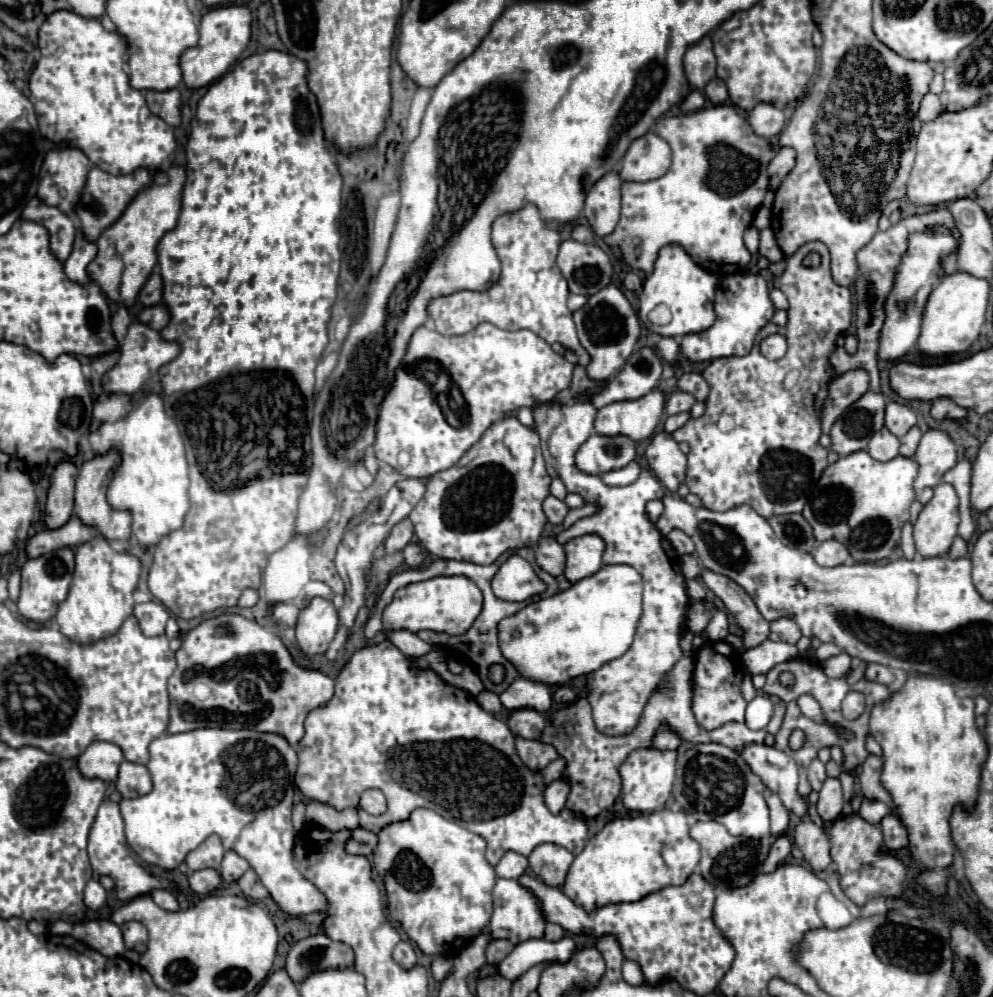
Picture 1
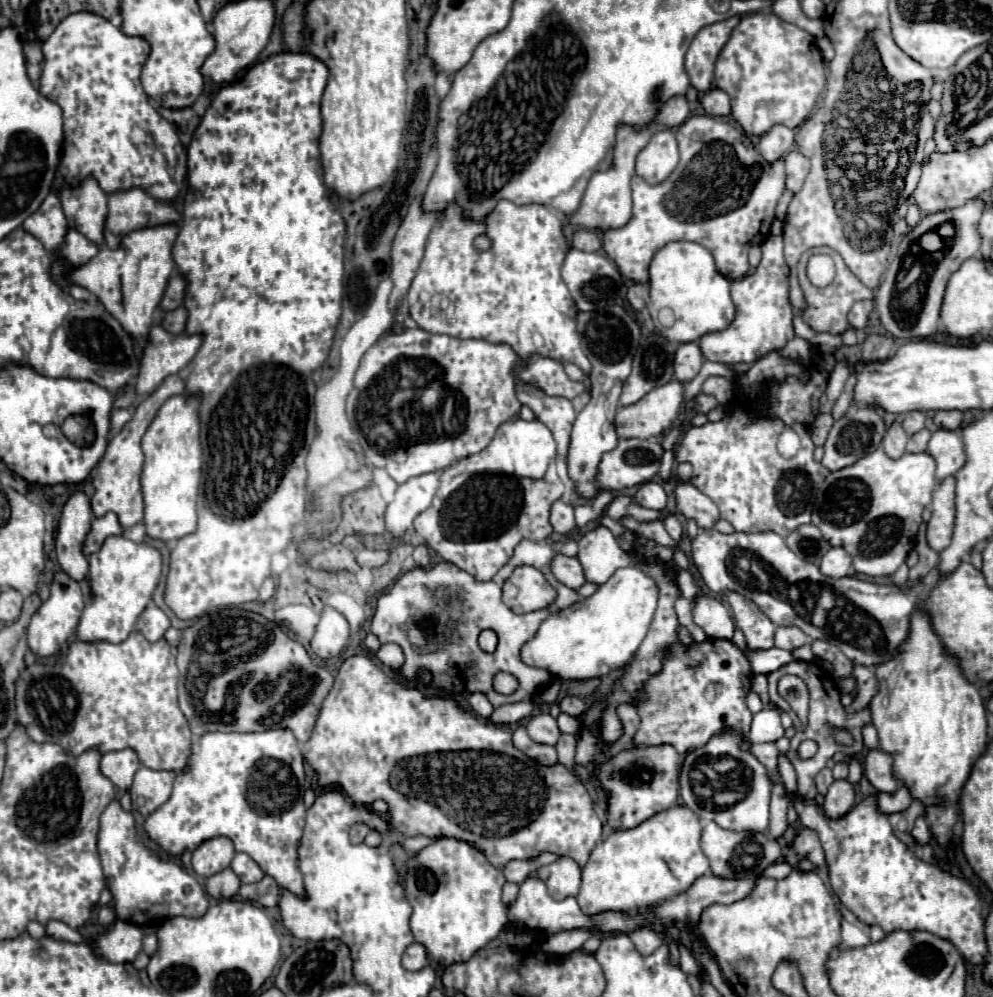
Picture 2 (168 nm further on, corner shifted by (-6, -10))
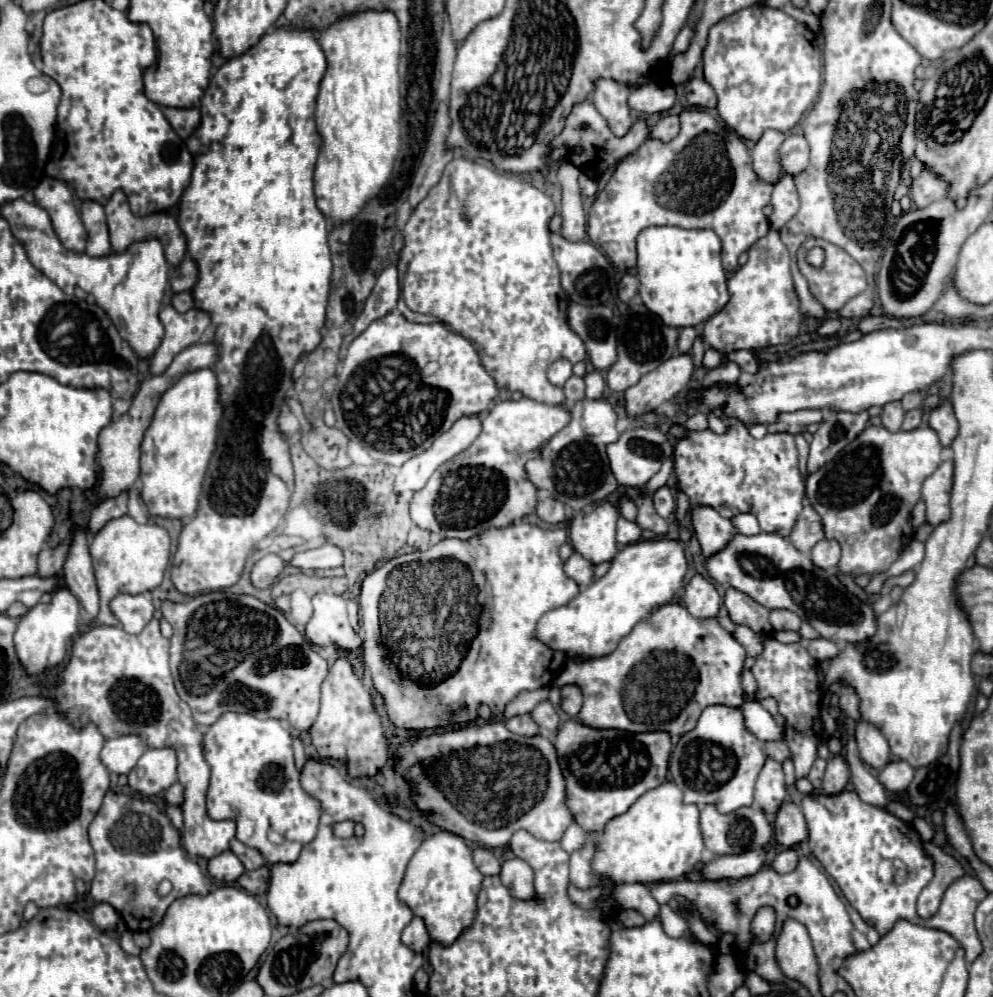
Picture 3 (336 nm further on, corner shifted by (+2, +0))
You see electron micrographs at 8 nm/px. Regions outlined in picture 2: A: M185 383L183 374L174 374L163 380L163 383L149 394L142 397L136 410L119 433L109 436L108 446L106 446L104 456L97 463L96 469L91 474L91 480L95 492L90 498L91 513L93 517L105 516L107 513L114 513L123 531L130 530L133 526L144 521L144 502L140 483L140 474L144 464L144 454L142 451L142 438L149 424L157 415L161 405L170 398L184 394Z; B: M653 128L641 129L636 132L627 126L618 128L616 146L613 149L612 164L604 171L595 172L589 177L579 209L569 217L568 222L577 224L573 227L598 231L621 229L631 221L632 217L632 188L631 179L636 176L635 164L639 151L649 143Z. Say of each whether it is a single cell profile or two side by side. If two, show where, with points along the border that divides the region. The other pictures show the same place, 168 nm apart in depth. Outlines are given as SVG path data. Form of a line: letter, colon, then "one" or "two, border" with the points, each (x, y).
A: one
B: one

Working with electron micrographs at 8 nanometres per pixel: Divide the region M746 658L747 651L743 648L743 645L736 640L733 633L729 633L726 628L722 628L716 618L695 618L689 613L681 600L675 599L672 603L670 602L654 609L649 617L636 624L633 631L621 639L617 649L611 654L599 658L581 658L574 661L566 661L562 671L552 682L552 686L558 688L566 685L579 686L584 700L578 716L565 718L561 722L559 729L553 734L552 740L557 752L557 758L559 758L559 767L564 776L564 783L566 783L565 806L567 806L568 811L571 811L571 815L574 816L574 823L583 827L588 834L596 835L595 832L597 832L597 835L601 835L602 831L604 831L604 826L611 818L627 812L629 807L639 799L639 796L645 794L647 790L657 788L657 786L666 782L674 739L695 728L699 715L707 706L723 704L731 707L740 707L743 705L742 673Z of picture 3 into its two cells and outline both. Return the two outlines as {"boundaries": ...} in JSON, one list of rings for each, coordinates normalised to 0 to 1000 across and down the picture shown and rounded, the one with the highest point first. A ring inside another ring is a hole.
{"boundaries":[[[[680,601],[659,611],[654,619],[640,626],[615,656],[570,663],[556,688],[580,687],[585,690],[588,702],[580,720],[589,727],[638,735],[670,733],[681,741],[700,730],[704,717],[712,708],[748,707],[747,675],[751,660],[748,647],[738,635],[727,630],[721,620],[700,620],[686,602]]],[[[569,720],[556,742],[570,785],[569,808],[592,837],[605,838],[608,828],[650,796],[671,784],[679,741],[670,733],[638,735],[597,730],[582,720]]]]}

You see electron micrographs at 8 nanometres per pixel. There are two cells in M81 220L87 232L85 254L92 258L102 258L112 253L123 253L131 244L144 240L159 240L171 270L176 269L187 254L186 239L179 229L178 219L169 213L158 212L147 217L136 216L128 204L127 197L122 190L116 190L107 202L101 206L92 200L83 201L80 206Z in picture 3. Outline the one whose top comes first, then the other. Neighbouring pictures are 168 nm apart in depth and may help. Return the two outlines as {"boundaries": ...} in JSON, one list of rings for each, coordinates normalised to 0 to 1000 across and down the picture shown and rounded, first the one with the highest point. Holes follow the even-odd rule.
{"boundaries":[[[[117,191],[116,194],[112,196],[105,210],[113,254],[124,254],[132,245],[155,240],[160,241],[162,246],[164,246],[166,259],[172,271],[182,266],[182,263],[184,263],[188,255],[188,246],[186,237],[180,230],[179,220],[177,218],[173,218],[167,213],[151,215],[148,218],[137,217],[136,214],[133,213],[128,198],[126,198],[123,191]]],[[[87,201],[84,202],[80,212],[88,233],[86,255],[93,259],[103,259],[113,255],[105,207]]]]}

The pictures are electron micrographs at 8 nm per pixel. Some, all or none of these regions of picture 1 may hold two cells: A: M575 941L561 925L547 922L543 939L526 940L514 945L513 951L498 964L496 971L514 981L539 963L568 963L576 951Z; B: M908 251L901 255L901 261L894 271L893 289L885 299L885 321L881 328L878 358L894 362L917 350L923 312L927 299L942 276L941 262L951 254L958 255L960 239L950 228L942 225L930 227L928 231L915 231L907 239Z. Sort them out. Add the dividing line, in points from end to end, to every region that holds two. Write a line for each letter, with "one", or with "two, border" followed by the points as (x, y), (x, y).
A: two, border (568, 934), (559, 941), (543, 939)
B: one

